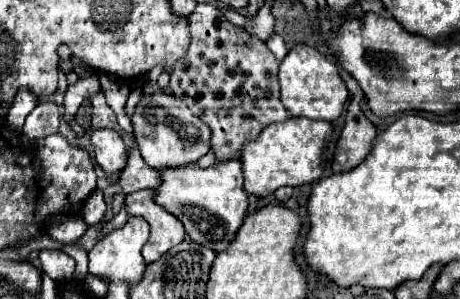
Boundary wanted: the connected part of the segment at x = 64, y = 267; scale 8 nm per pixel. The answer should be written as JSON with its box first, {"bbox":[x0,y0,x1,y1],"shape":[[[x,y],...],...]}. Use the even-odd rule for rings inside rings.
{"bbox":[39,249,75,277],"shape":[[[45,249],[45,251],[41,251],[39,259],[41,259],[43,273],[47,273],[49,277],[73,277],[75,261],[69,255],[65,255],[63,251]]]}

